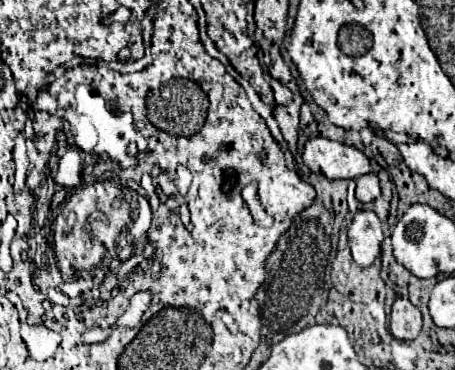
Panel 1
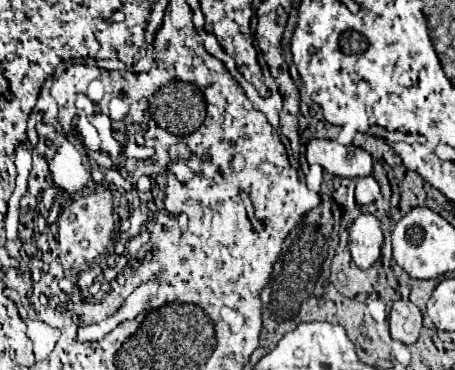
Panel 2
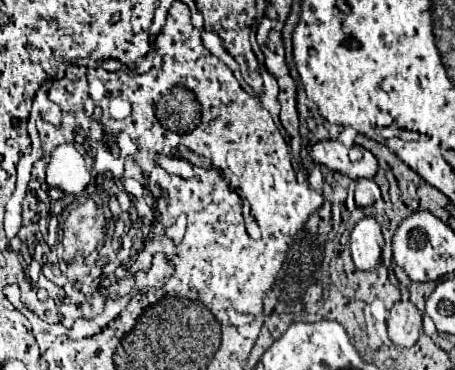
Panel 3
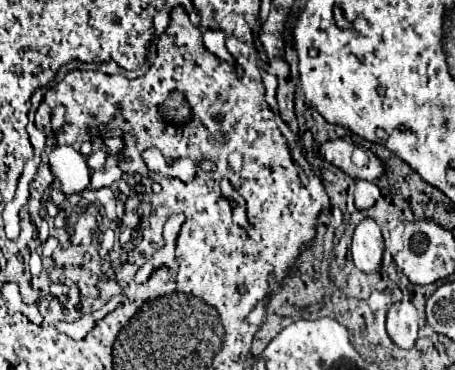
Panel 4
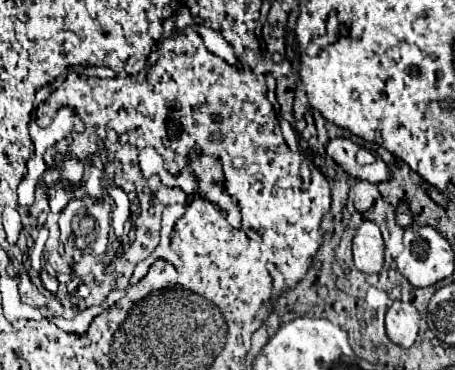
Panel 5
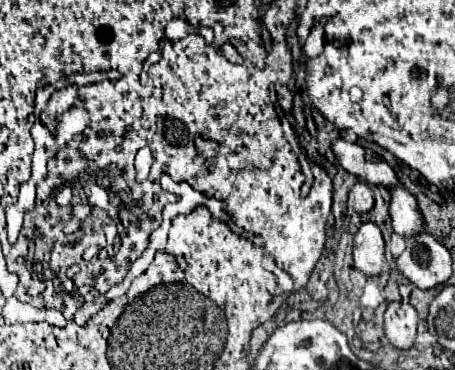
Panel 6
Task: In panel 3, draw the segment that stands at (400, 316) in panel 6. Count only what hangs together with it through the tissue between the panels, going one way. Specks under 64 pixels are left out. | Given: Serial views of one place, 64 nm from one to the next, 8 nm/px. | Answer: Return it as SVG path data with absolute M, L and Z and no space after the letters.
M400 300L390 308L388 336L394 344L404 348L414 346L420 336L420 330L422 330L422 314L412 302Z

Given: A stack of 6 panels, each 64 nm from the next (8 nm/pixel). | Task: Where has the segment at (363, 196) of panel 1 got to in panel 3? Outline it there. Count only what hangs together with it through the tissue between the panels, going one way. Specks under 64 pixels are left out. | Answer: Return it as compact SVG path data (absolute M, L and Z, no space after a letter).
M358 178L356 180L356 190L354 190L354 198L358 206L370 206L380 198L380 188L374 180L368 178Z

